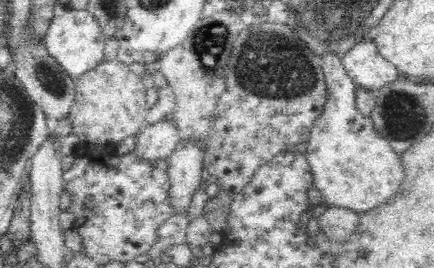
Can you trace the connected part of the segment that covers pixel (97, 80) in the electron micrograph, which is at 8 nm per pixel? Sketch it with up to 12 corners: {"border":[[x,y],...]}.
{"border":[[116,59],[78,78],[79,144],[119,145],[146,125],[142,78]]}

